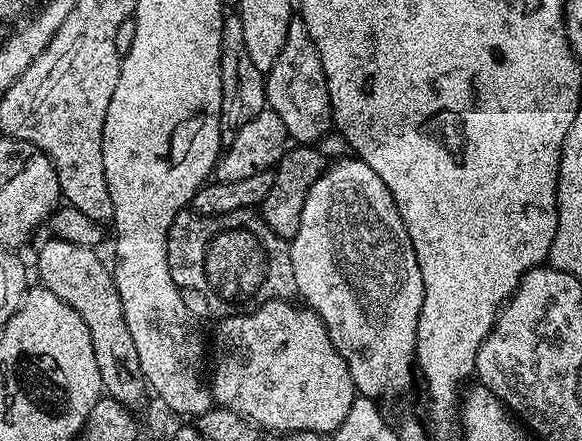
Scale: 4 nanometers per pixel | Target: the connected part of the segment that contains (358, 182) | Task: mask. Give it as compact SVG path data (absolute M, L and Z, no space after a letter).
M355 157L338 158L325 166L324 172L318 177L310 189L306 199L306 205L302 209L302 217L298 225L298 233L290 240L292 249L292 264L294 265L294 281L301 299L307 306L318 313L318 317L326 325L330 333L330 341L338 353L346 361L350 369L350 377L354 381L357 392L369 399L379 400L380 395L396 395L404 391L414 379L416 366L416 334L418 333L418 317L422 313L422 301L424 300L424 282L422 281L422 269L418 265L418 257L414 253L414 245L410 241L410 233L402 221L402 213L398 213L398 205L394 205L394 197L386 185L382 185L382 177L370 169L360 159Z

